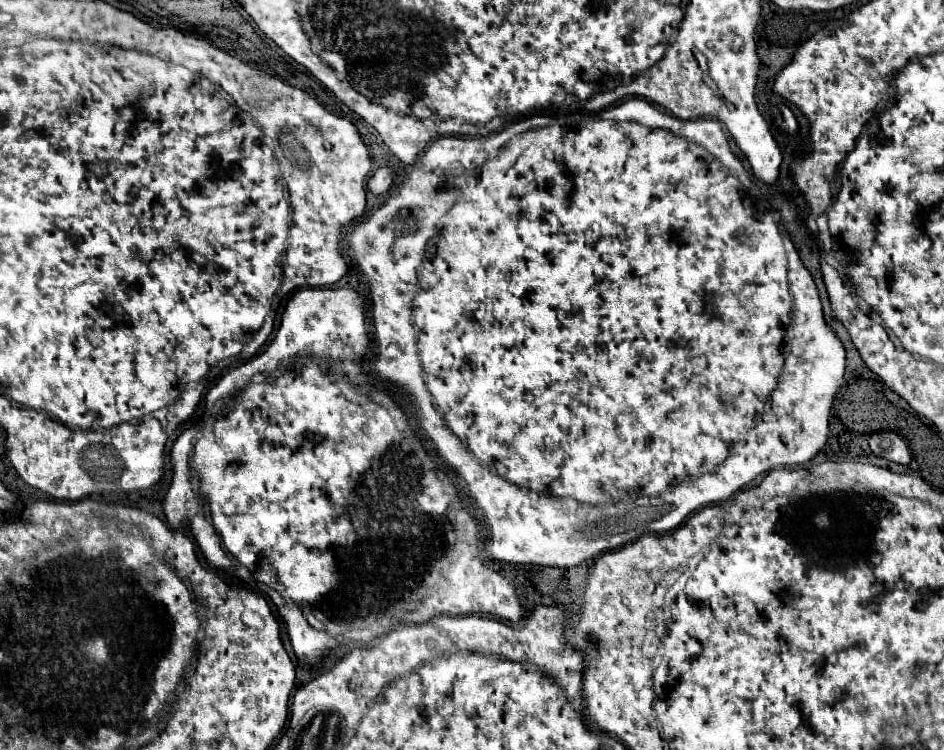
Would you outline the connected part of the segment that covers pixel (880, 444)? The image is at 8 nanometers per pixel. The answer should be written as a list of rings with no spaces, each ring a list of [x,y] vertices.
[[[881,431],[871,435],[869,445],[871,445],[871,451],[883,459],[889,459],[901,465],[907,465],[911,461],[909,445],[893,431]]]

